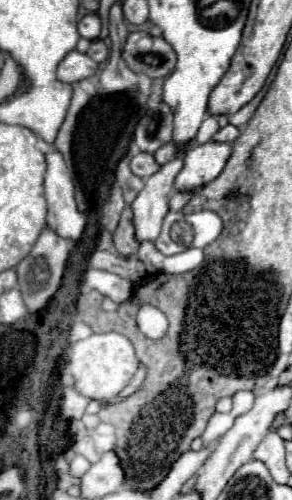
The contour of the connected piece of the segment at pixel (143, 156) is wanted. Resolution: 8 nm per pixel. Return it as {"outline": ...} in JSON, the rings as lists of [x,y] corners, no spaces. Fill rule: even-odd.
{"outline":[[[139,152],[137,156],[131,158],[131,170],[133,170],[133,174],[137,174],[137,176],[141,176],[141,178],[147,178],[147,176],[155,174],[157,168],[159,168],[159,166],[155,164],[153,154]]]}

